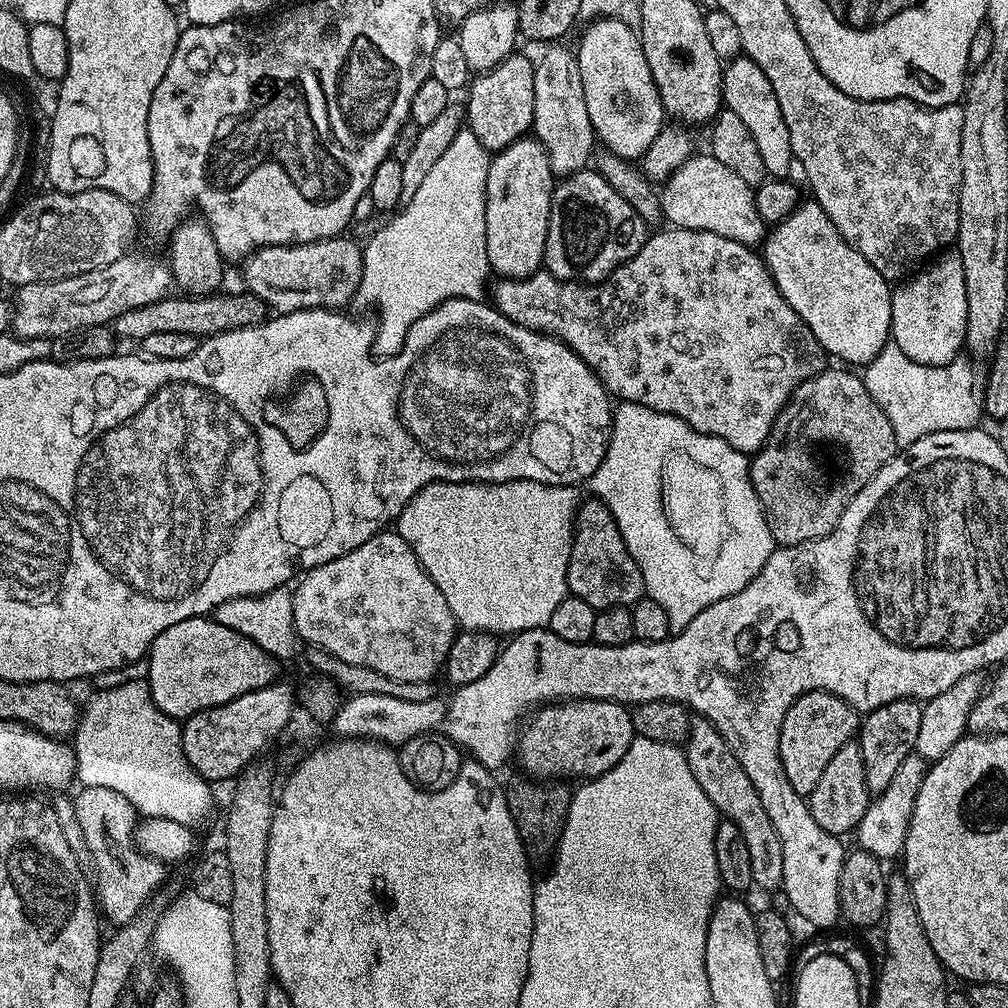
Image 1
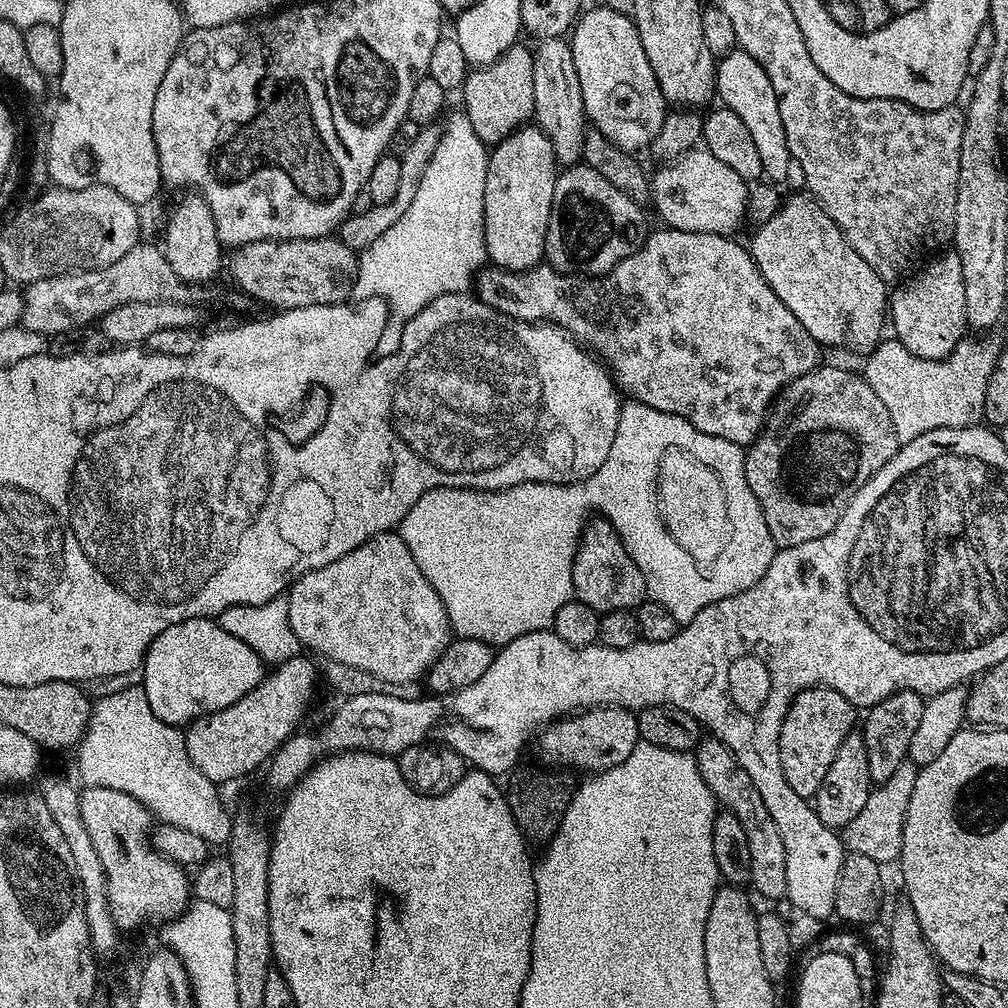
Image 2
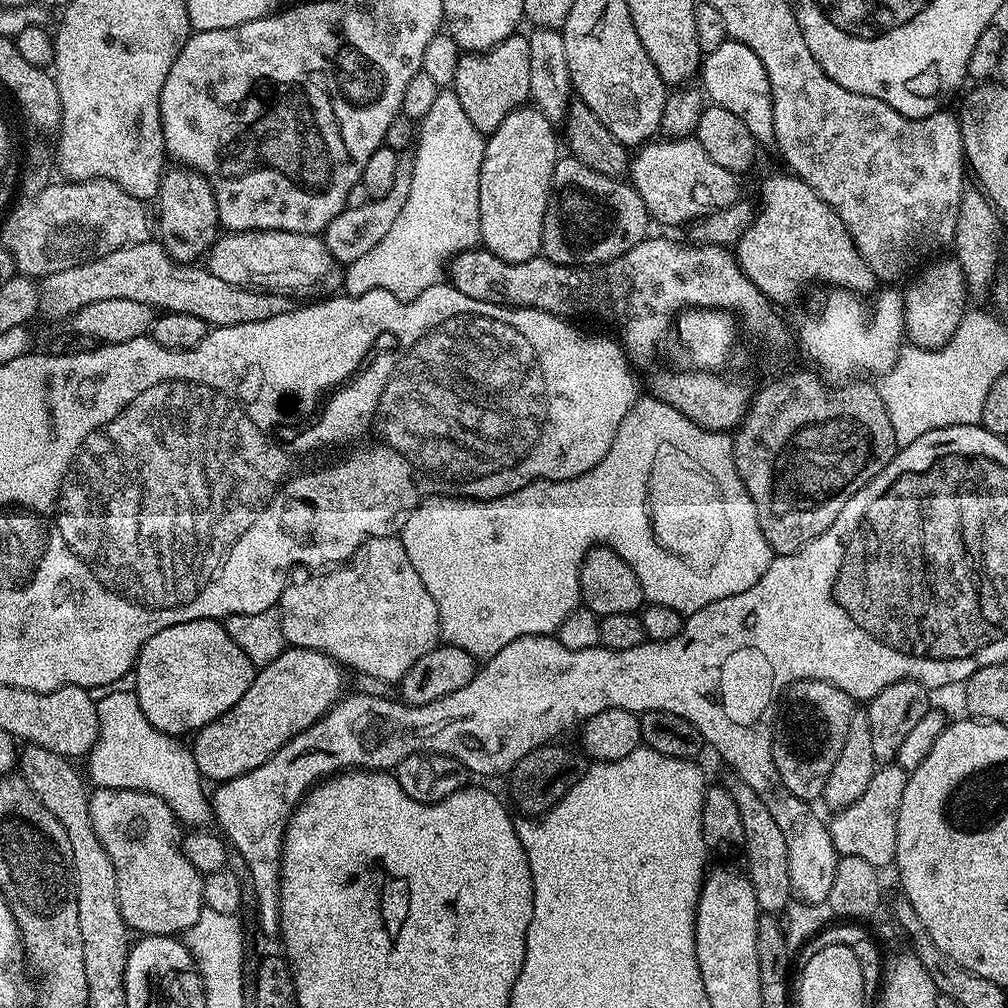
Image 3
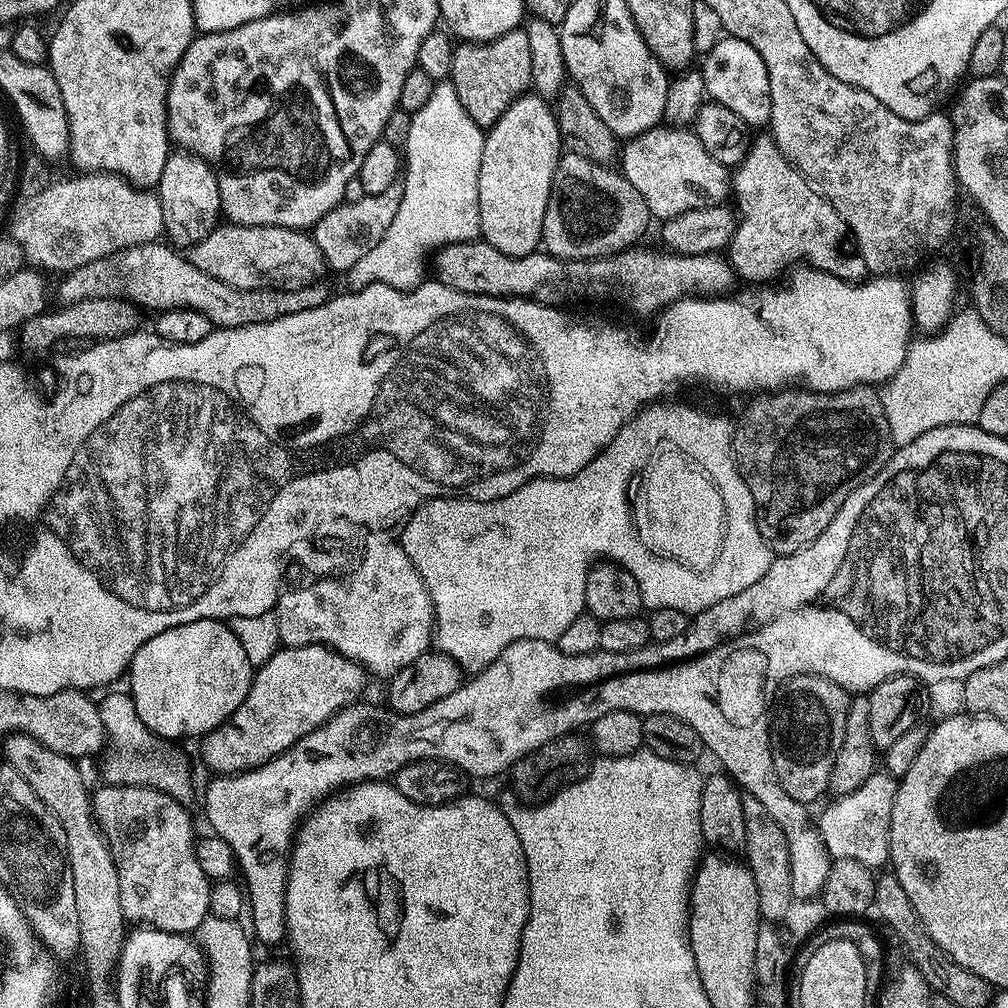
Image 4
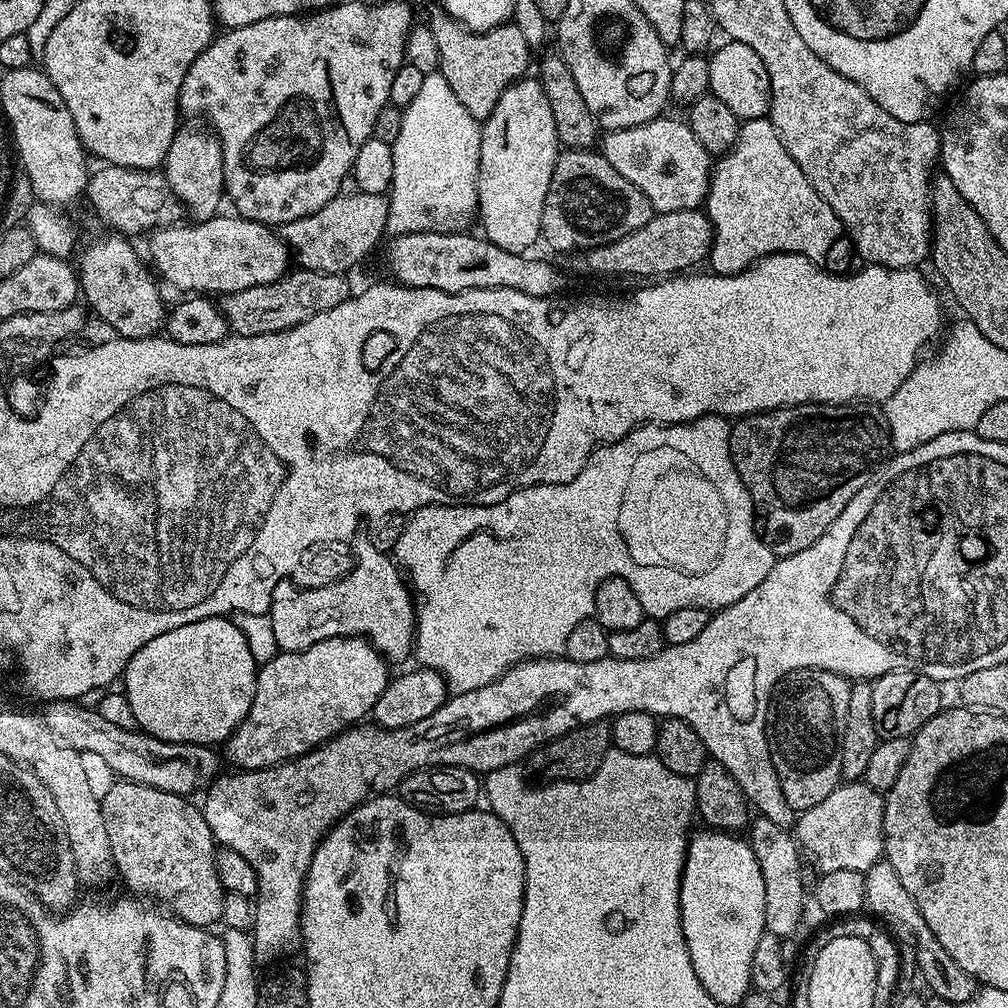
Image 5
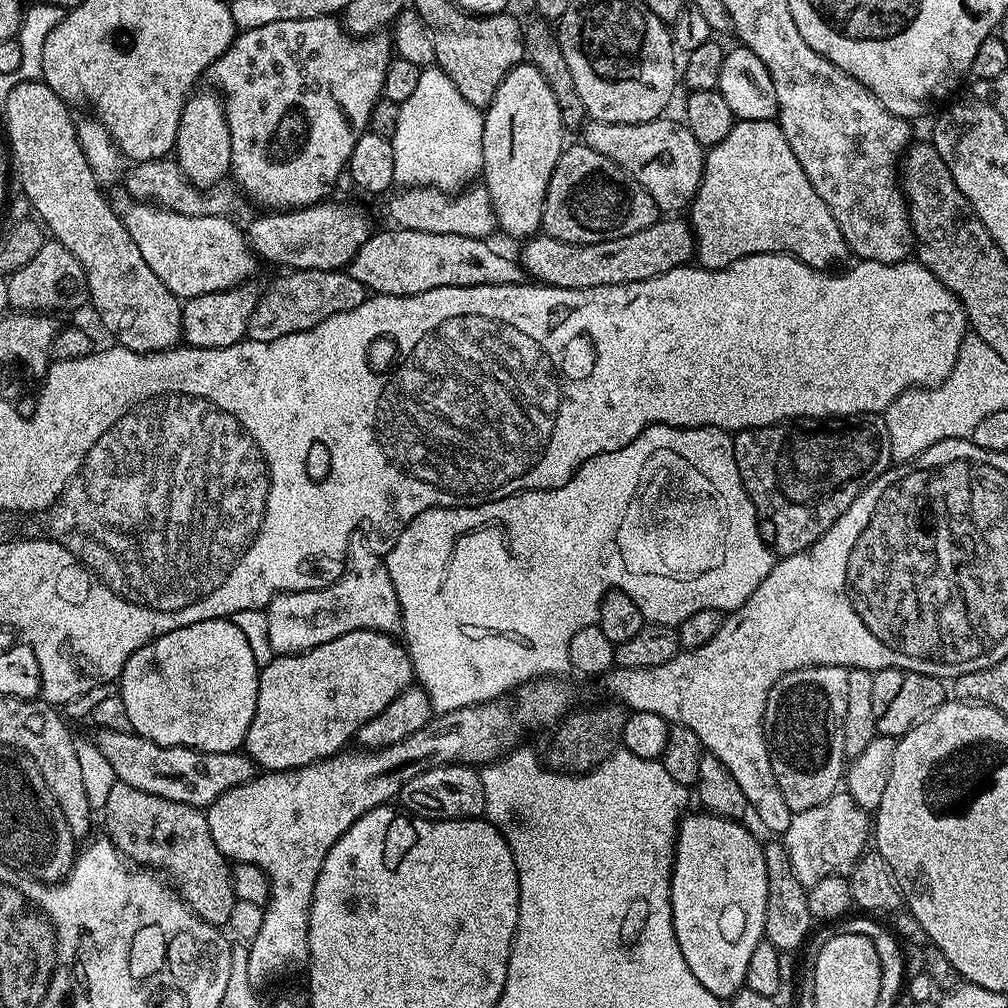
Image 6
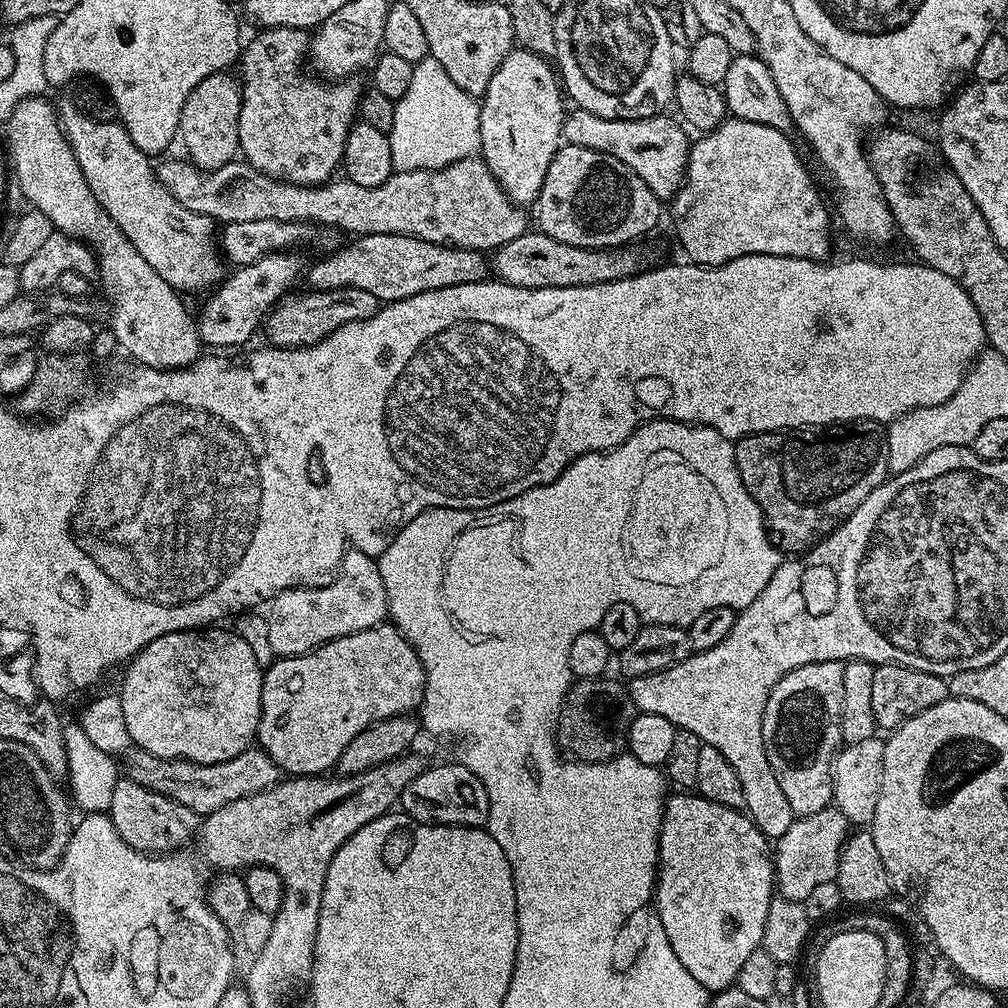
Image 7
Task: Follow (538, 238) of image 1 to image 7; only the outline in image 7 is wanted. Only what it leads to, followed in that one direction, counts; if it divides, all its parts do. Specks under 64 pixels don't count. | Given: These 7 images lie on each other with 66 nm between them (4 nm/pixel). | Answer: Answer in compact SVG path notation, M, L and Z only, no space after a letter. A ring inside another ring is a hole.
M513 50L490 78L490 86L479 101L478 152L513 204L532 206L539 198L546 170L562 143L564 104L562 84L553 65L538 53Z

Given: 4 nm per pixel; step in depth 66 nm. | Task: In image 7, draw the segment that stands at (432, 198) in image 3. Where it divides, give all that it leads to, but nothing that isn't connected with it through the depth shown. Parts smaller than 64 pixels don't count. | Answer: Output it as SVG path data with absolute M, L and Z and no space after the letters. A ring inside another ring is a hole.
M434 59L419 60L412 66L414 75L410 77L410 87L406 94L396 101L394 126L388 131L392 167L397 172L426 170L427 168L445 168L467 156L477 155L480 146L480 106L466 90L458 90L450 74L442 70L442 62Z

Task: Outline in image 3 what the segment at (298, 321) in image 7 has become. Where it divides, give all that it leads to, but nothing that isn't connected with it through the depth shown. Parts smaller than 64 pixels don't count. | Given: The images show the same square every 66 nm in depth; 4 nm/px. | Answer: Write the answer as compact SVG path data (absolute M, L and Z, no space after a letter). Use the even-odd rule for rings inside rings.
M159 242L126 246L82 266L58 270L58 274L43 277L38 287L40 312L52 320L64 321L82 310L82 306L106 302L106 298L130 298L130 302L142 302L164 312L194 314L194 318L202 318L212 328L266 322L266 318L278 318L278 314L291 312L294 307L293 297L222 282L222 278L214 278L207 267L180 264Z

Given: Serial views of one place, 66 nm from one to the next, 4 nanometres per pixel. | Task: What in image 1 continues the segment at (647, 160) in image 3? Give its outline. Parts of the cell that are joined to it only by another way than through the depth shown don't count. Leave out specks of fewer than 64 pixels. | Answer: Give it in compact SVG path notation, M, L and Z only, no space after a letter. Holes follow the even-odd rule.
M711 154L692 155L659 189L664 220L674 228L689 228L710 234L722 234L739 244L763 245L766 223L755 205L753 185L742 182L734 170L722 166Z

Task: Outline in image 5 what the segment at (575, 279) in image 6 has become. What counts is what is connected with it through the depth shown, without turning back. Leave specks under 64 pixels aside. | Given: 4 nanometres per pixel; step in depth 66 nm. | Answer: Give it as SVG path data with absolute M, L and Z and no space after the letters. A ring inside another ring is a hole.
M674 210L657 212L646 226L610 242L606 246L589 248L571 257L572 268L588 276L648 276L644 278L667 278L673 274L684 274L695 264L709 259L712 246L712 225L703 211Z

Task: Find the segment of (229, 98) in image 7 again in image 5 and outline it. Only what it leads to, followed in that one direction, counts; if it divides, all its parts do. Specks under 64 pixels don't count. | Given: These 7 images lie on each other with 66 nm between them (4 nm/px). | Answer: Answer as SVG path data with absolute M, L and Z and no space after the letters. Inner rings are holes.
M177 127L162 165L162 171L170 182L172 191L186 205L187 215L189 212L192 215L189 217L196 222L217 215L221 211L220 203L225 203L226 200L220 139L215 132L201 128Z

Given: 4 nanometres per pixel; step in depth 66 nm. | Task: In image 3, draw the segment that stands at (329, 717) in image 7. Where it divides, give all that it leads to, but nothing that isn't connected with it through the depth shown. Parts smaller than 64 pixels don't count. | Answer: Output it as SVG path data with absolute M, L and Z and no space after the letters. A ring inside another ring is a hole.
M285 647L274 662L253 675L252 685L236 705L195 733L190 747L201 777L223 782L262 766L290 737L317 724L335 706L345 691L344 675L345 669L324 652Z

